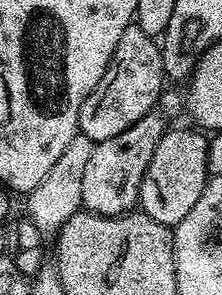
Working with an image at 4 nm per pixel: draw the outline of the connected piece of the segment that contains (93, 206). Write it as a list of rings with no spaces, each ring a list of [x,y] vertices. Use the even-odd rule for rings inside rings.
[[[171,90],[160,93],[160,103],[151,108],[134,126],[122,128],[95,141],[90,162],[82,179],[82,205],[87,211],[103,216],[123,216],[137,207],[140,198],[142,178],[154,150],[168,129],[173,127],[176,115],[182,112],[182,96]],[[108,136],[108,137],[107,137]]]

